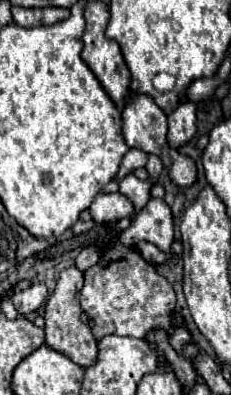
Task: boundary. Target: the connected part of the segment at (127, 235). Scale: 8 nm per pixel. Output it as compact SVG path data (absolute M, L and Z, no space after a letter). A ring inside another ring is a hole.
M150 199L148 205L132 217L130 227L114 237L114 243L136 247L136 243L142 239L154 243L160 251L170 255L164 265L172 267L176 263L178 255L172 255L170 251L170 245L174 241L174 221L164 199Z

